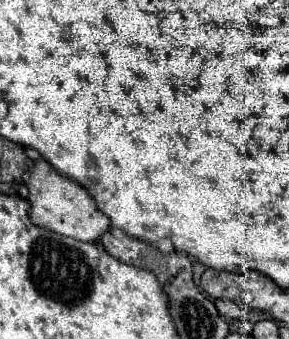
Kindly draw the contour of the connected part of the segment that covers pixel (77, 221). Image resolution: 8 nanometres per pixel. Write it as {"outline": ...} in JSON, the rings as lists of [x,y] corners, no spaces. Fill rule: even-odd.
{"outline":[[[40,159],[30,167],[30,179],[26,185],[30,191],[28,201],[32,203],[30,219],[34,225],[40,225],[42,229],[48,229],[84,243],[98,241],[102,233],[110,229],[110,219],[102,211],[98,211],[88,191],[84,191],[84,187],[72,181],[70,177],[54,171],[54,167],[50,167],[48,161]]]}

